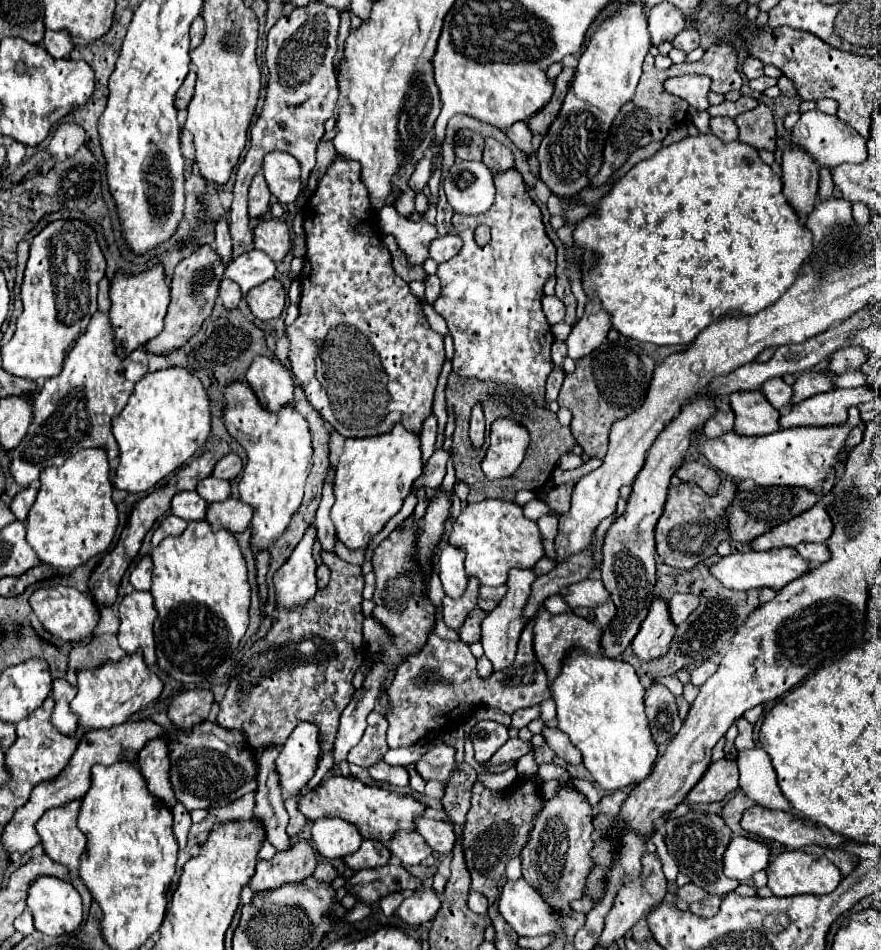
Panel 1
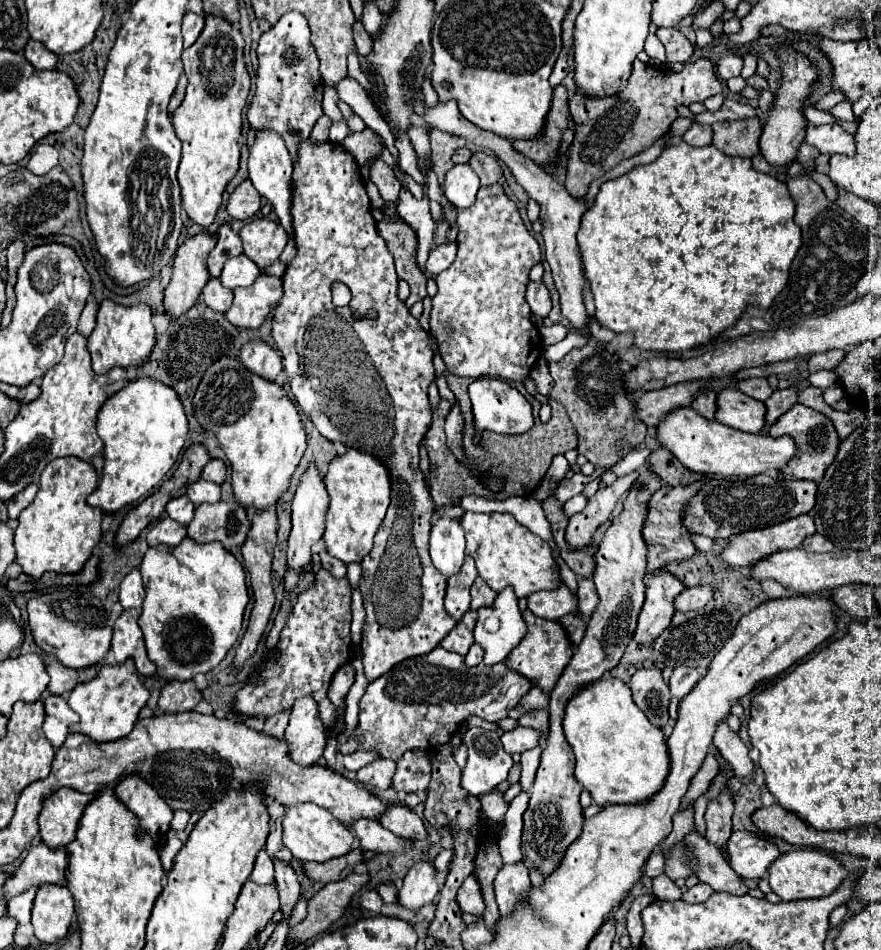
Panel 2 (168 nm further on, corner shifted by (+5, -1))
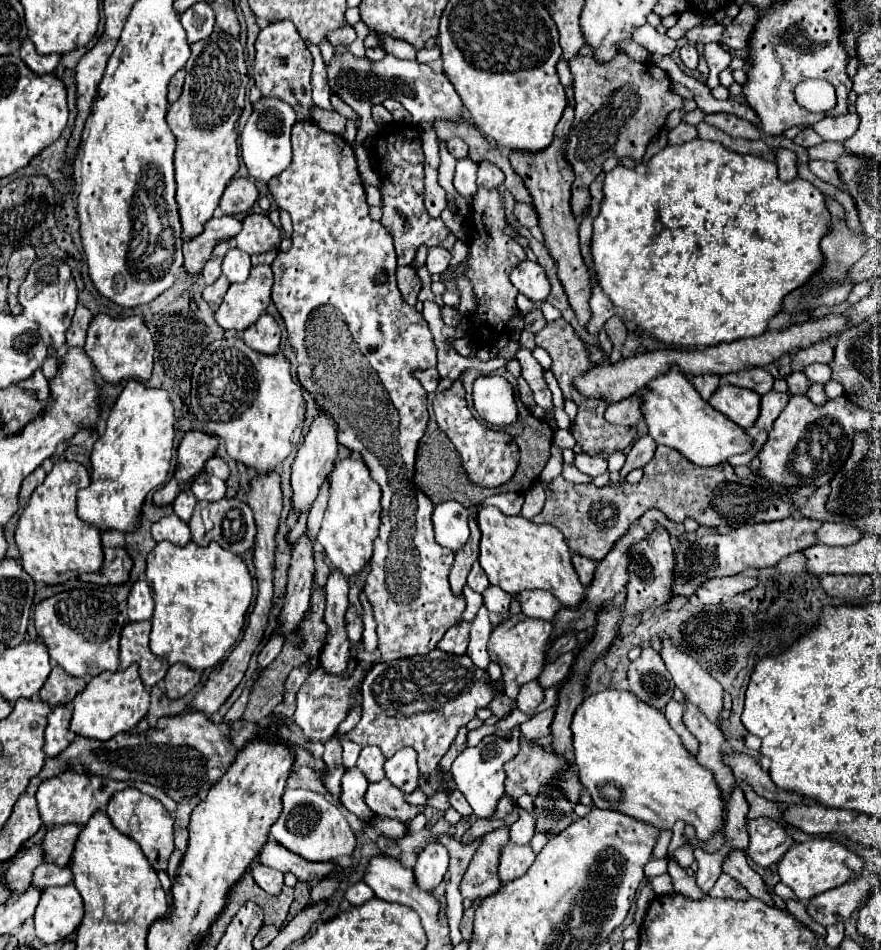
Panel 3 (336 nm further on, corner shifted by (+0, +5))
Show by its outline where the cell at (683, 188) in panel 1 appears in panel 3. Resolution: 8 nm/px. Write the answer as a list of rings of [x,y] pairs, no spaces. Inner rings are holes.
[[[696,139],[682,145],[666,147],[648,163],[638,163],[636,169],[626,169],[618,165],[610,173],[606,173],[604,199],[600,203],[600,213],[592,223],[592,257],[596,263],[596,271],[600,273],[600,289],[622,311],[624,321],[634,323],[640,331],[656,337],[662,343],[672,343],[678,347],[708,347],[742,337],[756,337],[768,329],[768,321],[780,311],[780,301],[792,289],[800,287],[820,267],[820,239],[828,231],[828,219],[830,213],[824,205],[824,195],[812,183],[800,177],[784,183],[780,181],[778,167],[774,163],[754,155],[734,153],[718,141]]]

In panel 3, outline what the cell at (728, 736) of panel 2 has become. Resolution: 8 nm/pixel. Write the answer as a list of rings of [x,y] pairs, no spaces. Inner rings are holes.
[[[664,637],[662,643],[664,643],[662,659],[668,671],[672,673],[676,687],[684,693],[688,703],[696,705],[718,729],[722,729],[722,723],[724,723],[724,719],[720,717],[724,709],[722,685],[710,673],[706,673],[690,655],[676,649],[668,641],[668,637]]]

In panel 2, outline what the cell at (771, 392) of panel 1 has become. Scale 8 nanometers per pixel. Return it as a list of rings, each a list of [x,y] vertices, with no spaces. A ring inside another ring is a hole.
[[[743,379],[743,381],[739,381],[735,387],[737,387],[741,393],[745,393],[745,395],[757,399],[757,401],[765,401],[765,399],[773,393],[773,389],[769,387],[767,379]]]

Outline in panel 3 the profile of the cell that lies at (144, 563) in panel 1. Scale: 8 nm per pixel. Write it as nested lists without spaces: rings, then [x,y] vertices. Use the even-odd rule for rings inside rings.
[[[136,581],[128,595],[128,619],[130,621],[144,621],[150,619],[154,611],[152,591],[146,581]]]

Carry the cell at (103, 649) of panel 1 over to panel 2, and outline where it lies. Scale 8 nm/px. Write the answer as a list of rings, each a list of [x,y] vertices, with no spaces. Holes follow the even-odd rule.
[[[53,661],[47,667],[47,673],[51,677],[49,681],[49,693],[51,695],[67,695],[75,685],[91,681],[97,675],[95,667],[87,667],[87,669],[69,669],[65,665],[61,665],[59,661]]]

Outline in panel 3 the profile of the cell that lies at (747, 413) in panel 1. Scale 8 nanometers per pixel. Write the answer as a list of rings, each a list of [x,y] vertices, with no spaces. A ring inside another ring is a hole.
[[[730,383],[716,389],[716,393],[710,397],[710,405],[744,429],[752,427],[760,415],[760,395]]]

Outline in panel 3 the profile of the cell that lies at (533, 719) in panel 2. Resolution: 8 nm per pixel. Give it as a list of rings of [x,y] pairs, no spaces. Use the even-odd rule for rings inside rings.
[[[530,681],[528,685],[522,685],[518,699],[518,709],[526,715],[534,715],[538,705],[544,701],[544,689],[540,689],[538,681]]]

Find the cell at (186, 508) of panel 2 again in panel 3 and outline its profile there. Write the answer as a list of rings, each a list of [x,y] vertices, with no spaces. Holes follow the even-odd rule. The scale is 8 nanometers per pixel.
[[[182,491],[182,493],[174,499],[174,503],[172,503],[174,513],[176,513],[182,521],[190,521],[192,511],[194,511],[194,505],[196,505],[196,497],[194,497],[190,491]]]

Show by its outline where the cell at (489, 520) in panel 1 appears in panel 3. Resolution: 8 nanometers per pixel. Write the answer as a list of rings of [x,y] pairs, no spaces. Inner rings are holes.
[[[484,505],[478,511],[476,523],[482,533],[478,561],[492,585],[498,585],[512,595],[526,589],[546,589],[552,591],[566,607],[576,607],[584,599],[586,589],[580,585],[572,567],[568,543],[556,527],[532,523],[522,515],[508,517],[492,505]]]

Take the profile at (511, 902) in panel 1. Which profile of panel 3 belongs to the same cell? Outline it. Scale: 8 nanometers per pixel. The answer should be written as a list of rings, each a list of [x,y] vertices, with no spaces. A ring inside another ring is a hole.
[[[508,843],[502,849],[500,855],[500,867],[498,867],[498,875],[500,875],[500,883],[506,885],[518,877],[522,877],[528,867],[534,863],[534,853],[530,845],[516,845],[516,843]]]

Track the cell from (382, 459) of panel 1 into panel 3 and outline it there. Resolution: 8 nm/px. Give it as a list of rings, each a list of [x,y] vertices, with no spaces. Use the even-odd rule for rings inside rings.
[[[346,457],[334,465],[330,475],[330,499],[324,513],[322,529],[318,533],[318,543],[324,547],[326,561],[332,567],[338,567],[346,577],[356,575],[372,557],[372,543],[378,537],[380,525],[380,505],[382,491],[380,485],[372,479],[364,459]]]

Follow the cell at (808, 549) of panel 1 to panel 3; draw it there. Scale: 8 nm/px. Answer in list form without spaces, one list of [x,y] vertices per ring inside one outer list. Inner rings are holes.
[[[834,521],[822,523],[820,529],[816,531],[816,539],[826,545],[852,545],[852,543],[860,541],[860,537],[862,535],[856,527],[850,527],[844,523],[834,523]]]

